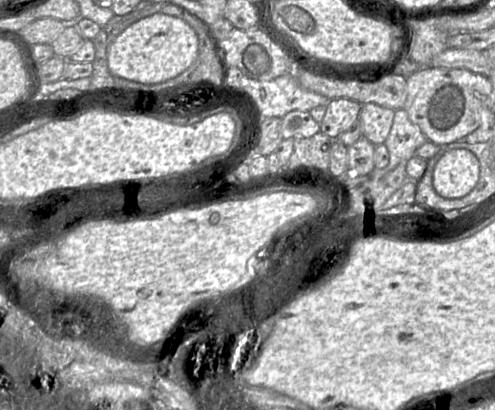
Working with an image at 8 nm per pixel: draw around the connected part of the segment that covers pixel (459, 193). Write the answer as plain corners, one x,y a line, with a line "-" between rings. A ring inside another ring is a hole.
465,148
448,150
434,167
433,187
443,198
462,198
475,187
479,174
479,161
474,153

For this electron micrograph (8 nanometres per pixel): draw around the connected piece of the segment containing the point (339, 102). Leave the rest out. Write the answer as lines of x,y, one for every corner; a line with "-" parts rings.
331,99
320,122
320,132
331,138
337,138
359,119
360,109
361,104
354,100

